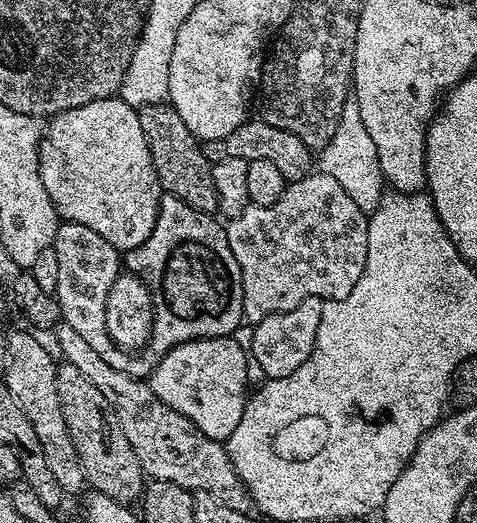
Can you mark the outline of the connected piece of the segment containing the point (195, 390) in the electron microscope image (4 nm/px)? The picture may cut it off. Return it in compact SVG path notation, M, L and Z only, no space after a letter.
M231 336L190 340L165 354L151 371L149 383L165 406L186 414L209 438L223 442L237 430L249 399L247 364L249 368L244 345L242 348Z

